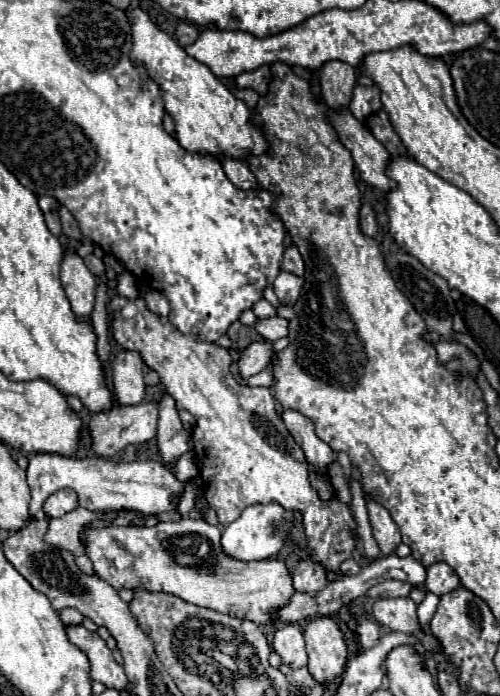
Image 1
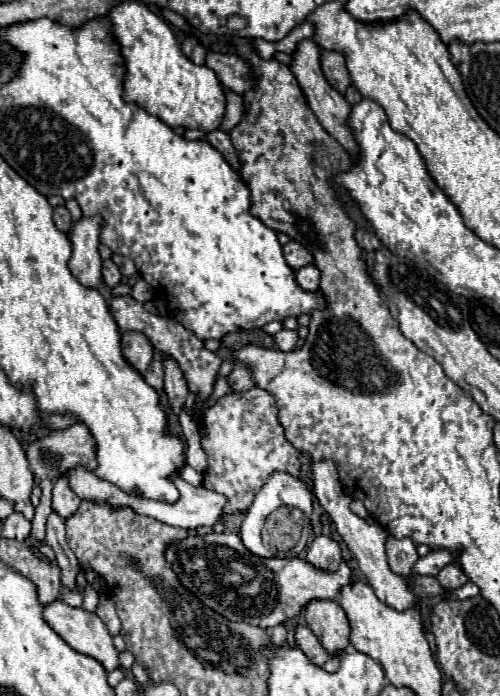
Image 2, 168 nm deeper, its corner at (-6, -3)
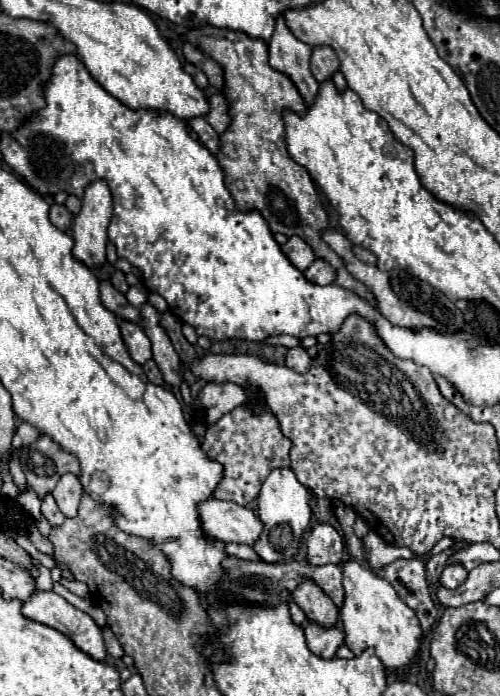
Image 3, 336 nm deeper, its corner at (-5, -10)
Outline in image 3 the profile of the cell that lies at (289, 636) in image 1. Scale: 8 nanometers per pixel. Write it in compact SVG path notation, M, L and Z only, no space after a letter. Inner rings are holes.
M311 622L305 628L305 638L307 638L307 646L311 648L313 654L319 654L321 658L333 658L337 648L345 640L345 634L337 626L325 628L325 626L319 626L319 624Z

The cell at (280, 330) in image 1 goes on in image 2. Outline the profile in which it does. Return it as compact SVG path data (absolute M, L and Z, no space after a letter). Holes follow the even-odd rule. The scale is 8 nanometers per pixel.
M282 329L274 335L274 341L276 345L280 347L280 351L292 351L296 341L298 341L298 333L296 331L290 331L290 329Z

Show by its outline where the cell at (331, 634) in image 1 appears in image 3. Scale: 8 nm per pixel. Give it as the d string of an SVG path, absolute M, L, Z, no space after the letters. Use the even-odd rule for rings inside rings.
M303 580L291 594L293 602L303 608L309 620L319 622L321 626L335 626L337 624L337 606L331 602L331 598L313 582Z

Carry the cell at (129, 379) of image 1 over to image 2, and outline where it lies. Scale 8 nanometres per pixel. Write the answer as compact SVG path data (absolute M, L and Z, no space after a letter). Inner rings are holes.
M124 333L122 335L122 353L124 353L126 361L138 373L146 373L152 357L154 357L154 349L142 333Z

